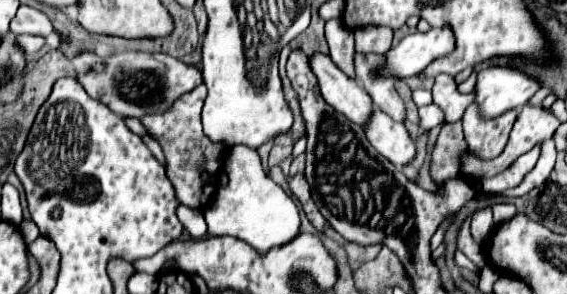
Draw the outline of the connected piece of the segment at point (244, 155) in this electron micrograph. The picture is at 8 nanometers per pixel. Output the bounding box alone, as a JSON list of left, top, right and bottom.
[204,145,300,253]

